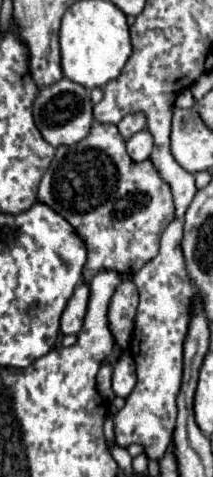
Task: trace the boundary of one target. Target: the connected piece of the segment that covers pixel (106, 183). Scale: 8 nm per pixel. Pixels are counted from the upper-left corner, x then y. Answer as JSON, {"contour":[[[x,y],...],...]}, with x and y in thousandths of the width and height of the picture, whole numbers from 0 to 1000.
{"contour":[[[446,256],[371,302],[277,306],[183,386],[183,419],[277,444],[399,503],[418,524],[390,570],[399,591],[465,566],[653,570],[690,545],[737,537],[746,499],[784,470],[822,461],[793,386],[746,369],[709,335],[634,340],[596,327],[587,289],[540,260]]]}

